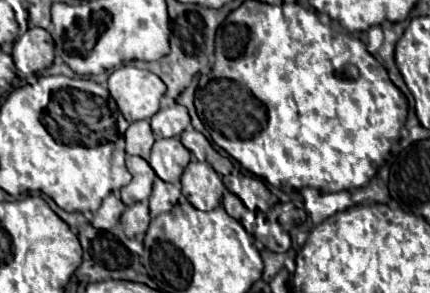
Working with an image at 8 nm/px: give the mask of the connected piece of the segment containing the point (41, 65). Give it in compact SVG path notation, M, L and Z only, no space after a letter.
M35 27L15 41L13 61L21 73L31 75L47 69L53 63L53 55L55 55L53 51L55 47L51 35L45 29Z

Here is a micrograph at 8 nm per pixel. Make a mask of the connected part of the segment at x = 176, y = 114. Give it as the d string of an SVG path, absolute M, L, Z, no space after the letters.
M173 105L173 107L157 111L149 123L151 123L155 137L179 137L181 131L191 121L189 121L189 113L183 105Z

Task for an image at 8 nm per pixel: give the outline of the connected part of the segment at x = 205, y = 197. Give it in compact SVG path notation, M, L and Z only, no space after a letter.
M193 157L183 171L181 185L185 187L183 195L187 201L199 211L211 211L221 205L225 185L209 163L199 163Z

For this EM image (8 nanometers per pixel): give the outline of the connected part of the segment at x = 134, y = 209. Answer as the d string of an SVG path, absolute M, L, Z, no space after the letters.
M137 202L135 205L128 206L121 216L121 223L125 227L127 237L135 237L137 233L143 233L149 225L148 205Z

